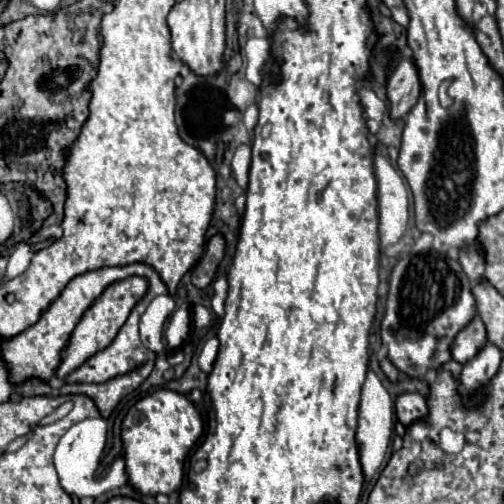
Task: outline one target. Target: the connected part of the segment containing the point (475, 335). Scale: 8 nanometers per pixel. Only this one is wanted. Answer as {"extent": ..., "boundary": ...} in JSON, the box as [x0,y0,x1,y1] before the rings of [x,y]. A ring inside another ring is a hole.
{"extent":[450,316,486,364],"boundary":[[[474,316],[472,322],[456,334],[456,338],[452,342],[452,348],[450,348],[450,354],[456,362],[466,364],[468,360],[472,360],[478,354],[478,350],[484,344],[486,344],[484,322],[480,320],[480,316]]]}

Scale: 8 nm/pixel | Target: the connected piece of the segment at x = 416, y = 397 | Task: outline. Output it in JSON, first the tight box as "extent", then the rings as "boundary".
{"extent":[396,392,428,426],"boundary":[[[402,392],[396,396],[396,416],[404,426],[412,424],[416,418],[426,418],[426,414],[428,414],[428,406],[422,394]]]}

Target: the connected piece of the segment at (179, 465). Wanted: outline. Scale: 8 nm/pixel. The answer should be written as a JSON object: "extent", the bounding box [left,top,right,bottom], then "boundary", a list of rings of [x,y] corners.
{"extent":[122,390,202,494],"boundary":[[[156,390],[140,398],[122,420],[122,444],[128,484],[140,494],[170,494],[182,484],[184,460],[202,434],[202,418],[194,404],[174,392]]]}

